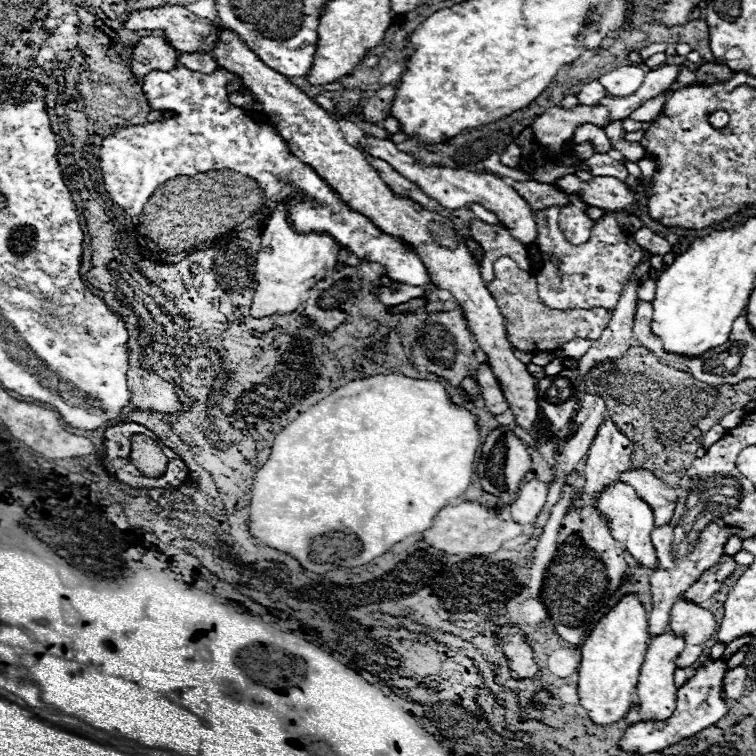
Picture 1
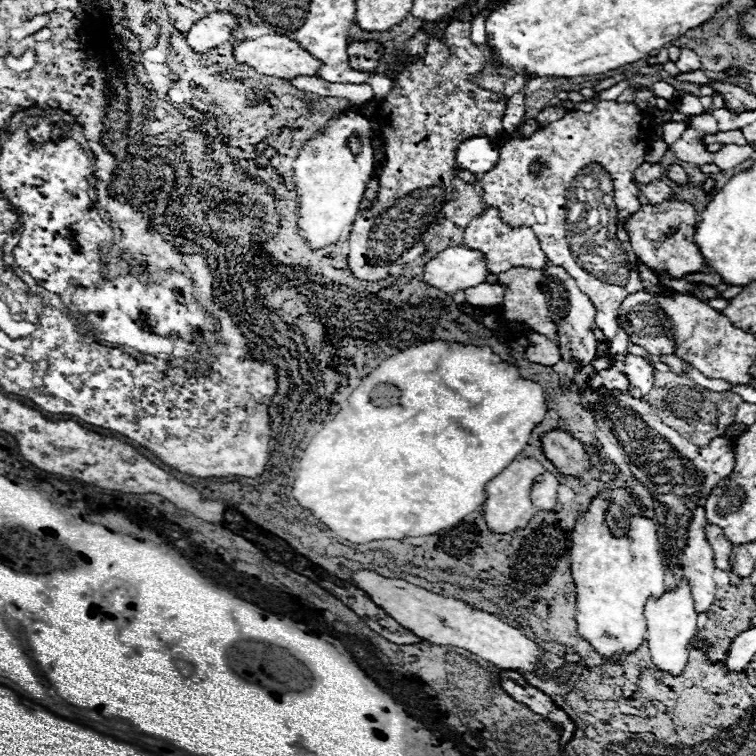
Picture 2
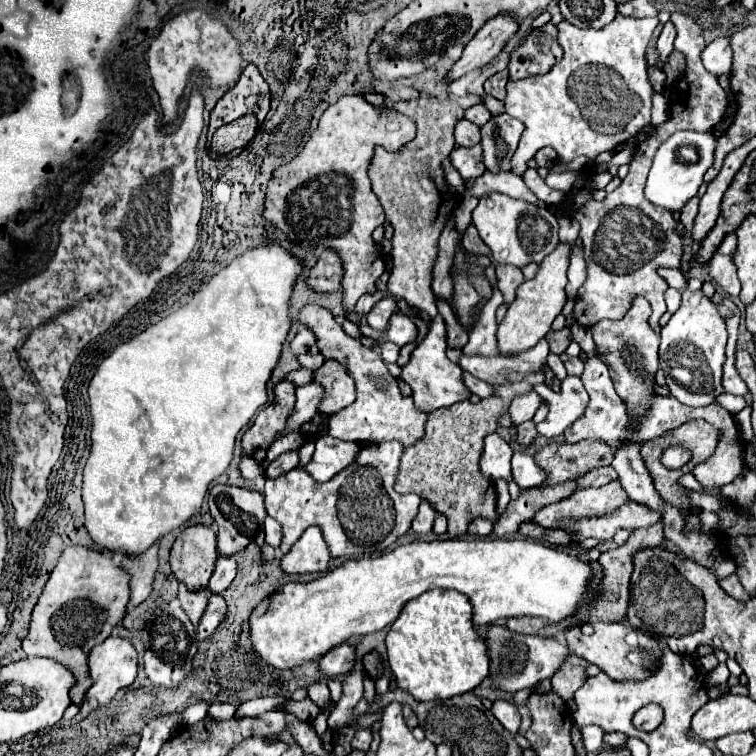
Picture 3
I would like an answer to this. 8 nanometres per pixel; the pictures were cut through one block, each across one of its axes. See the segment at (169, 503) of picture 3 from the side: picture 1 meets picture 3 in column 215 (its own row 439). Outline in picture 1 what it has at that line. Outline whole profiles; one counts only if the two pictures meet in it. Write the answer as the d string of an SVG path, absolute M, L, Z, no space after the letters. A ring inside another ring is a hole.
M402 372L352 380L300 414L276 436L272 454L256 472L252 486L250 532L266 546L292 554L310 570L312 540L344 526L362 542L362 552L350 560L350 566L366 564L406 536L428 530L444 506L460 500L472 482L478 446L478 418L456 406L444 384L414 380Z

